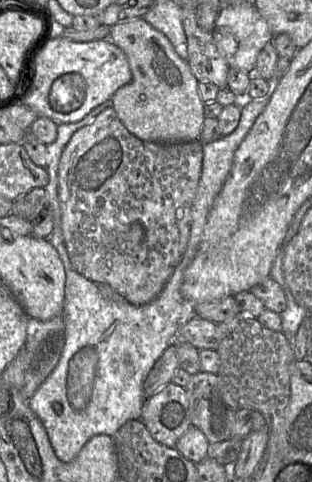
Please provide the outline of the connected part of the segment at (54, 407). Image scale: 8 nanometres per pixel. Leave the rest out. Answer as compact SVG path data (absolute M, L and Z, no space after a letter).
M109 99L78 122L58 124L56 140L47 145L49 182L45 190L49 201L47 211L53 218L53 230L47 239L58 252L66 275L65 343L57 365L29 400L29 406L45 427L56 457L64 463L73 461L91 437L99 434L113 436L127 421L140 419L148 398L143 387L146 377L165 349L180 340L178 331L181 326L196 316L194 305L182 296L181 284L185 269L198 251L205 227L197 211L181 262L163 292L150 303L133 305L109 285L87 279L71 265L63 239L58 197L60 157L76 131L92 124L102 111L112 106L112 99Z

